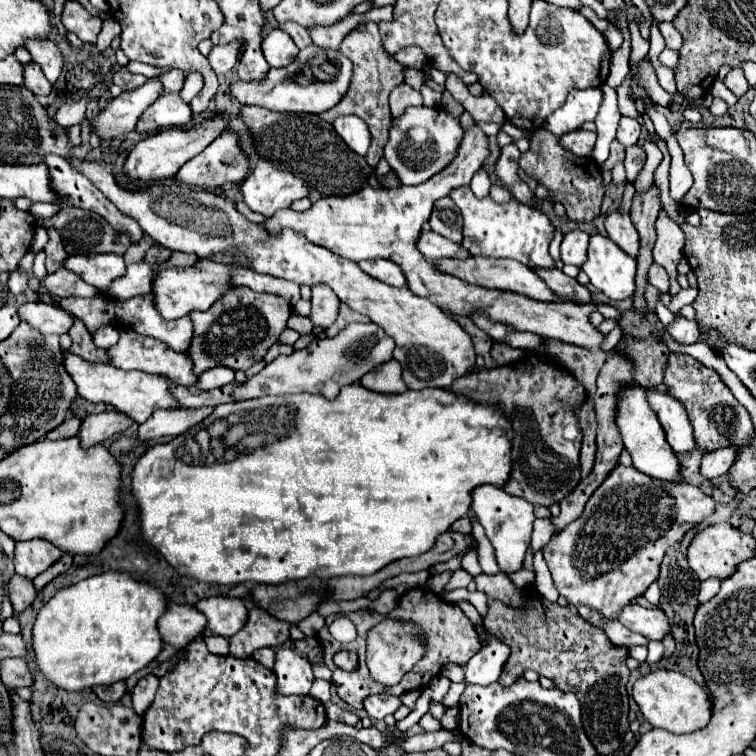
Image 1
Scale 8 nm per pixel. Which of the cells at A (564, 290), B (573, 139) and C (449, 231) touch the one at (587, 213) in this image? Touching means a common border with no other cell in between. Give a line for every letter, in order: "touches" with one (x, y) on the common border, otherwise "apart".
A: apart
B: touches (571, 151)
C: apart

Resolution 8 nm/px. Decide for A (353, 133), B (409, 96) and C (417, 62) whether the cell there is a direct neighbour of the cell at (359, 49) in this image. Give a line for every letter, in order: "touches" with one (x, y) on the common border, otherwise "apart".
A: touches (363, 122)
B: touches (388, 99)
C: touches (397, 61)

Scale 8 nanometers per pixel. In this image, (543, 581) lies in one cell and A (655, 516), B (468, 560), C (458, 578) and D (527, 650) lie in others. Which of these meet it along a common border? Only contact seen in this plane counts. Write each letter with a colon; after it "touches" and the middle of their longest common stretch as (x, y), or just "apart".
A: touches (549, 572)
B: apart
C: apart
D: touches (541, 595)

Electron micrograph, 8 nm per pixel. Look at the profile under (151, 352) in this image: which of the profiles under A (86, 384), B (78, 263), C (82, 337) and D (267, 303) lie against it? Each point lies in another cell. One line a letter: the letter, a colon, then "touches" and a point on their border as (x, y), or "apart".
A: touches (140, 370)
B: apart
C: touches (109, 355)
D: touches (192, 365)

